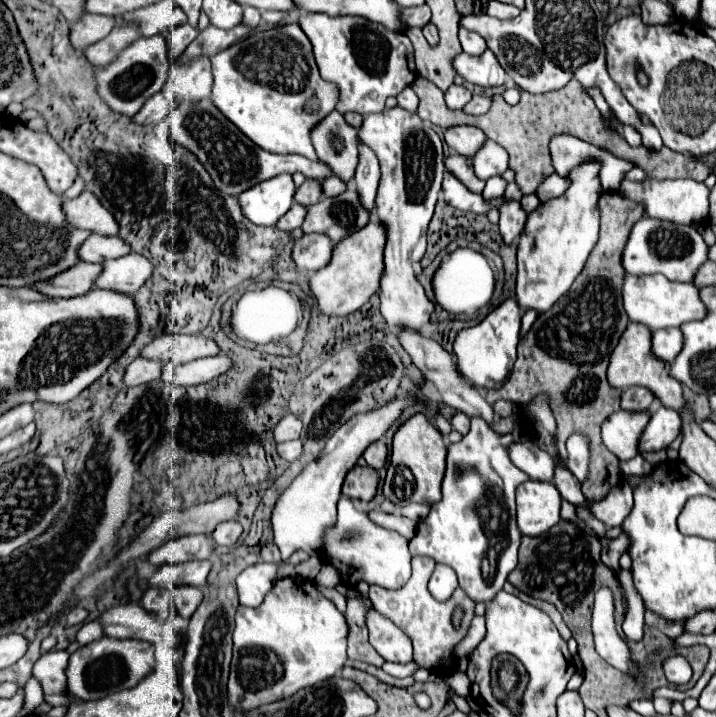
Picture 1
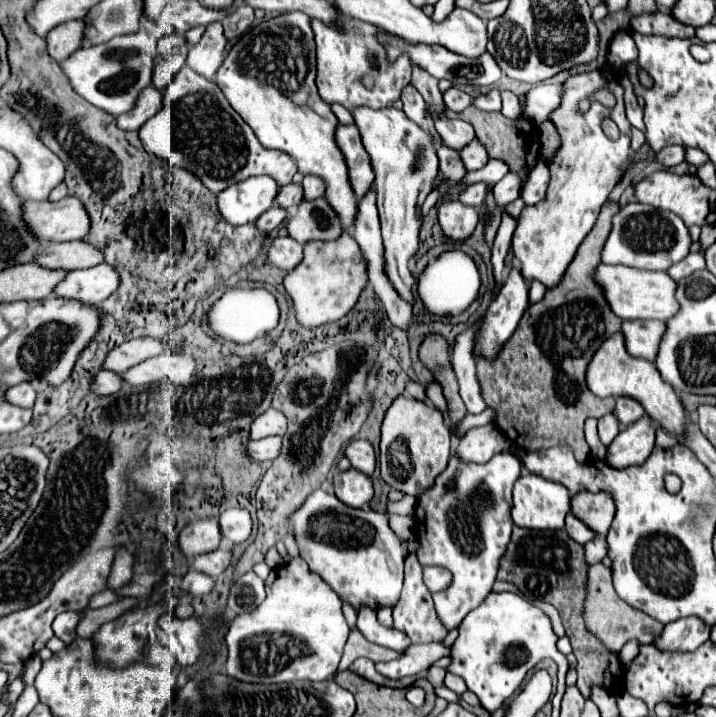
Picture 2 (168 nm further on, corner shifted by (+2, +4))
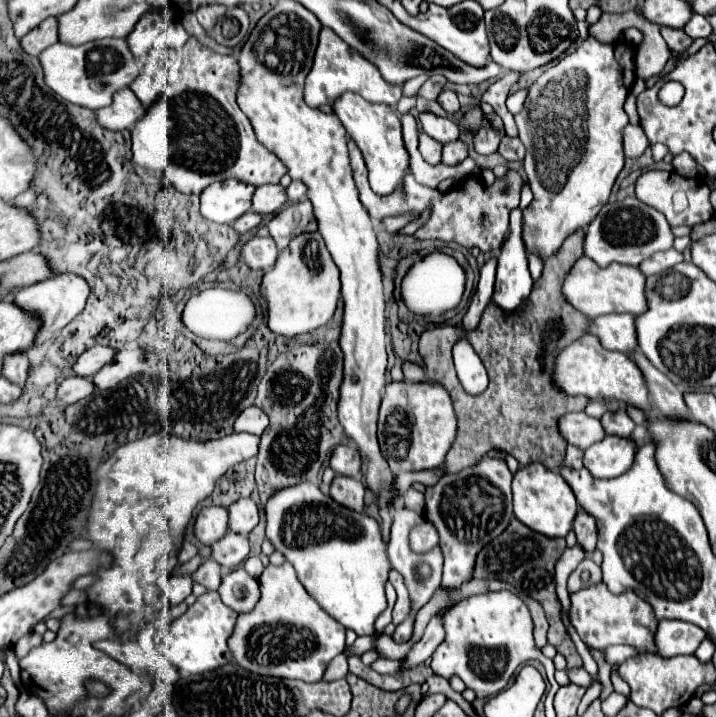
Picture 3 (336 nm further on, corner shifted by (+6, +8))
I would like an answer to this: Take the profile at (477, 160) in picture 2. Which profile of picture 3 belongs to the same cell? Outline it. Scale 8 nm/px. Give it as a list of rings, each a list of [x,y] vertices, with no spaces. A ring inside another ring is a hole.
[[[462,140],[444,144],[442,148],[442,162],[448,166],[456,166],[458,162],[462,162],[464,158],[468,158],[468,146]]]

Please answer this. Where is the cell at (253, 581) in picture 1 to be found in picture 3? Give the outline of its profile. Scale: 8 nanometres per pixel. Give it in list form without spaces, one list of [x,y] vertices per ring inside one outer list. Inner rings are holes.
[[[236,568],[222,578],[218,594],[228,608],[236,612],[250,612],[258,602],[260,586],[258,580],[252,578],[244,568]]]

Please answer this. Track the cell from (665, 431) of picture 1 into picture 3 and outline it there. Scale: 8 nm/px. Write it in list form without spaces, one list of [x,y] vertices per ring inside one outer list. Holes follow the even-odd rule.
[[[606,436],[584,450],[584,466],[598,478],[616,478],[628,472],[636,458],[636,442],[632,438]]]

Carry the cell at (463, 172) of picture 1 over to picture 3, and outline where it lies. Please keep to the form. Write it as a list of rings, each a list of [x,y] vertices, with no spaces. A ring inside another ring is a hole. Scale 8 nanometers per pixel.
[[[420,132],[420,146],[418,146],[418,150],[420,150],[420,154],[424,156],[424,160],[428,162],[428,164],[432,164],[432,166],[436,166],[436,164],[442,164],[442,144],[438,144],[438,142],[434,142],[430,136],[426,136],[424,132]]]

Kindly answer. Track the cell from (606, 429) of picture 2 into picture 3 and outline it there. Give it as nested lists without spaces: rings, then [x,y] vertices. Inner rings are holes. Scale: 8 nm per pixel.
[[[572,412],[572,414],[562,416],[558,426],[560,426],[562,436],[568,440],[568,444],[574,444],[582,450],[590,448],[592,444],[600,442],[606,436],[600,420],[584,412]]]

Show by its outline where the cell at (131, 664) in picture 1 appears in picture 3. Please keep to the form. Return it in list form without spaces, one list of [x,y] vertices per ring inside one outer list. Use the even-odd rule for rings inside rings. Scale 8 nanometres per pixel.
[[[170,576],[168,580],[168,586],[164,588],[162,596],[164,600],[170,604],[170,606],[176,606],[180,602],[184,602],[184,598],[192,592],[192,578],[190,576]]]

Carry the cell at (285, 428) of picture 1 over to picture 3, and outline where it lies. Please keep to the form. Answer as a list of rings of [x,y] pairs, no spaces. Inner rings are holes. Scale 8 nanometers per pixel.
[[[250,406],[236,418],[234,430],[262,436],[262,432],[268,428],[268,424],[270,424],[270,418],[266,418],[266,412],[262,412],[262,408],[258,408],[258,406]]]

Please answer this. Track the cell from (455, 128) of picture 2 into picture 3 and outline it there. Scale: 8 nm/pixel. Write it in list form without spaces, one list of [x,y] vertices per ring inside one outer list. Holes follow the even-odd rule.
[[[426,112],[426,114],[420,114],[418,120],[420,120],[422,130],[442,144],[448,144],[448,142],[454,142],[460,138],[460,128],[450,118],[440,118],[432,112]]]

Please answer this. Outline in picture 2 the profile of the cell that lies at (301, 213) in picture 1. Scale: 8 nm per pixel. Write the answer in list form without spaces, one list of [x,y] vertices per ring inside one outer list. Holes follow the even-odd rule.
[[[274,204],[274,206],[272,206],[270,210],[266,210],[254,224],[256,224],[256,228],[258,228],[260,232],[270,232],[270,230],[278,228],[284,220],[286,220],[286,210],[278,208],[278,206]]]

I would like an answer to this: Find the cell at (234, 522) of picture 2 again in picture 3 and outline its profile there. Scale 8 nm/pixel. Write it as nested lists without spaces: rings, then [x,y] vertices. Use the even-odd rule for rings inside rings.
[[[240,498],[228,506],[230,512],[230,530],[238,534],[250,534],[252,528],[258,524],[258,506],[250,498]]]

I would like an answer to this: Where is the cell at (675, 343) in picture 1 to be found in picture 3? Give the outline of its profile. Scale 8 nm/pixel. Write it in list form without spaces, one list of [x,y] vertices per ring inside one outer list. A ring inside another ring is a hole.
[[[630,314],[598,316],[590,324],[590,334],[596,334],[606,350],[634,354],[638,350],[634,320],[636,316],[630,316]]]

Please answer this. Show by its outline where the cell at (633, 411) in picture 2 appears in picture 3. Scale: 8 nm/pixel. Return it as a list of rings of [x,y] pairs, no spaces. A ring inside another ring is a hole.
[[[620,404],[618,410],[604,414],[602,416],[602,426],[604,426],[606,434],[616,434],[616,436],[630,436],[632,430],[634,430],[634,422],[626,414],[626,406],[624,404]]]

